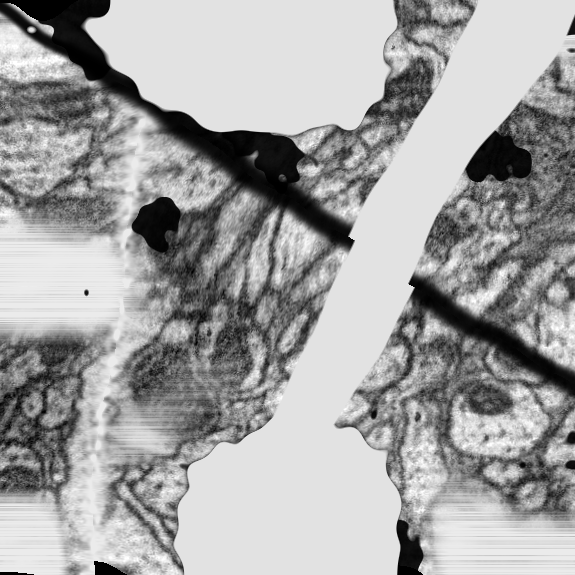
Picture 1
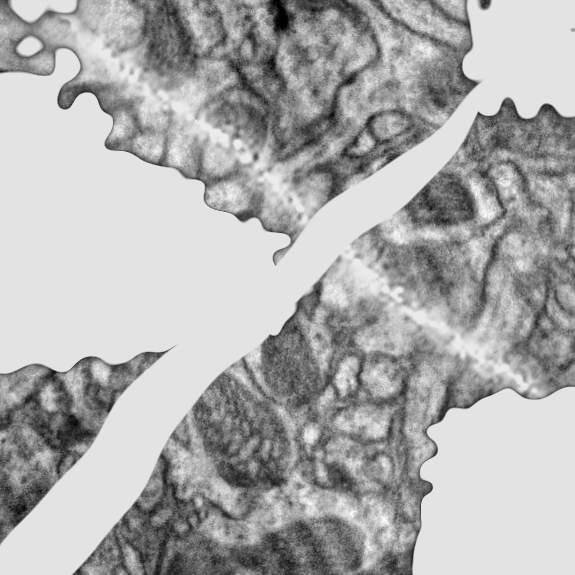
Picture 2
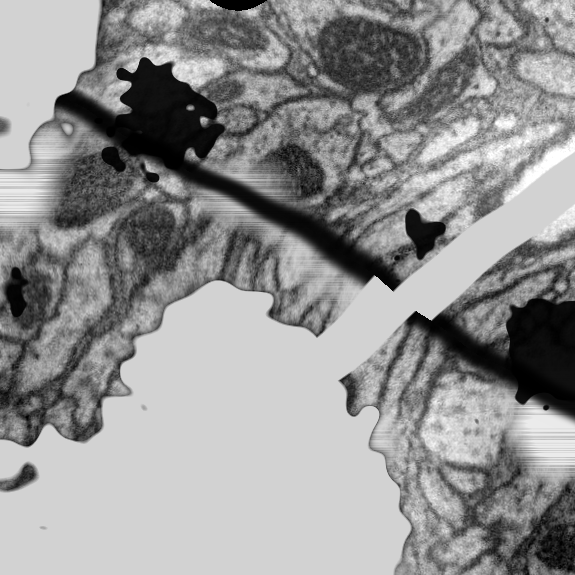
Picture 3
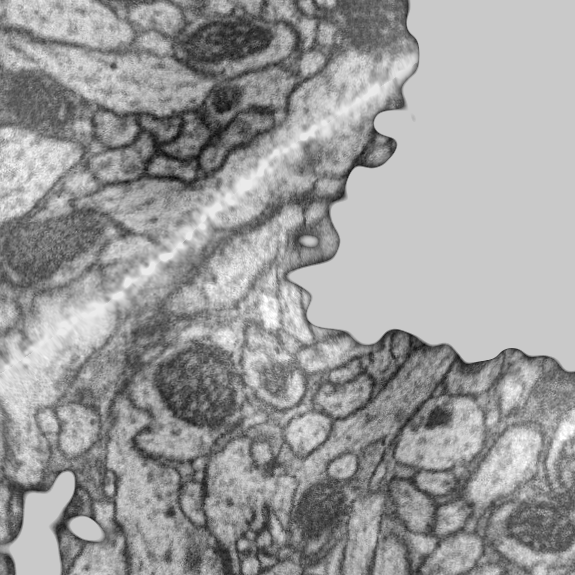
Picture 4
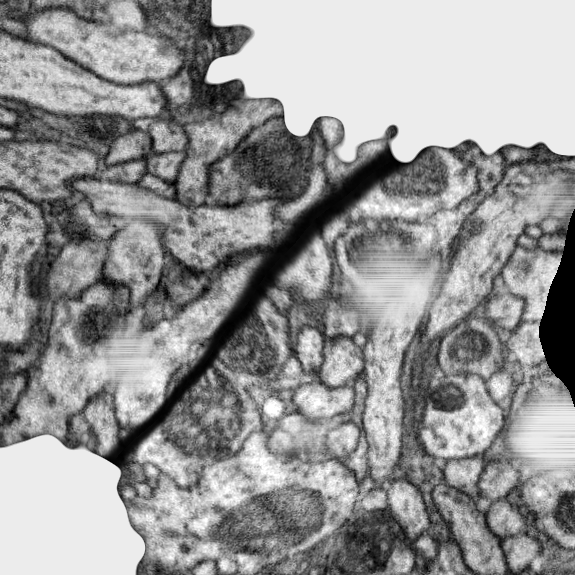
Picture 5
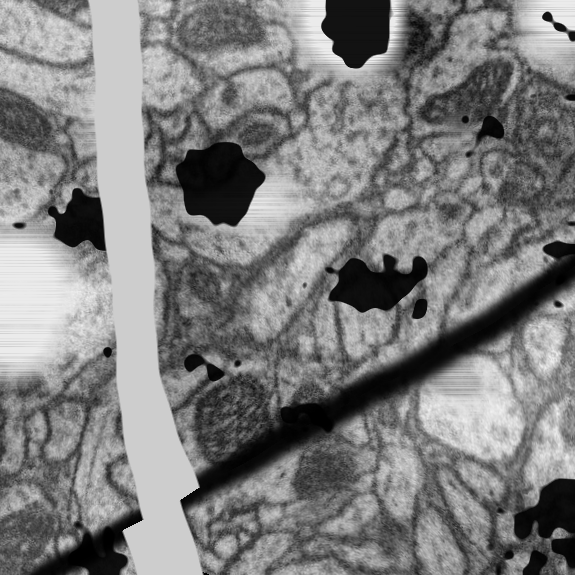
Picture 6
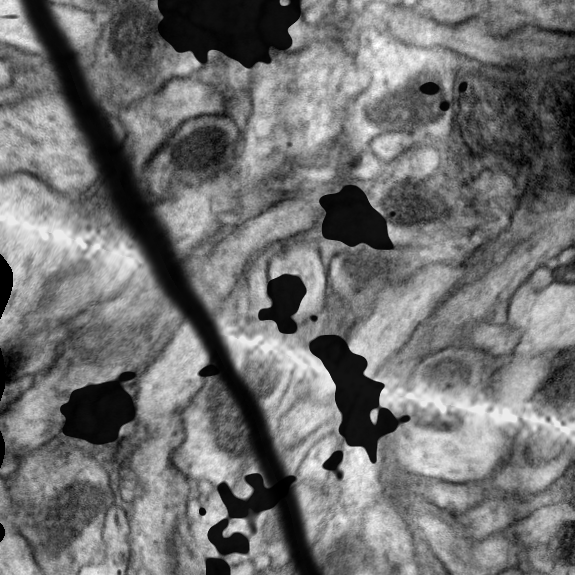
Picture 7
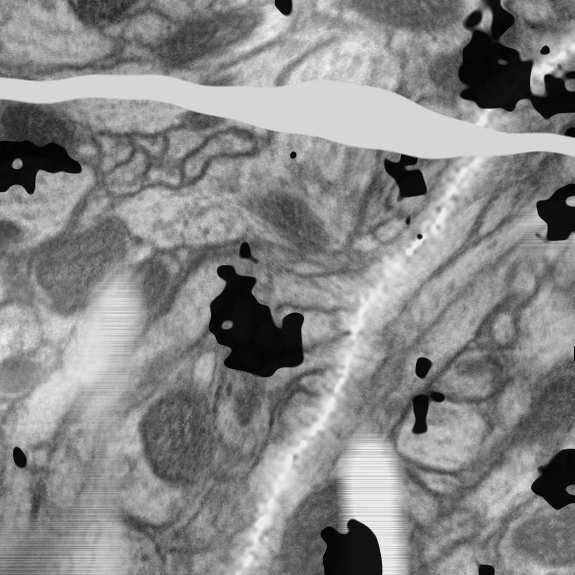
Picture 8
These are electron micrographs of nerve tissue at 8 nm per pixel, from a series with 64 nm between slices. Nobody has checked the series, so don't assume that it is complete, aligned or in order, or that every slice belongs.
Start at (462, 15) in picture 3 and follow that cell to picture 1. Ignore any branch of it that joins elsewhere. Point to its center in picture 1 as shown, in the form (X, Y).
(398, 81)

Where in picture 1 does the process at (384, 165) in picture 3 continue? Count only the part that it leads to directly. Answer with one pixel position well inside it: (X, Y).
(358, 155)

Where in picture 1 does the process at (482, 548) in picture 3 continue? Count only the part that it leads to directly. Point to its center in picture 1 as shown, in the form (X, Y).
(533, 495)

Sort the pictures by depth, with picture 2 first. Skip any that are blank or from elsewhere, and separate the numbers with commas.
2, 5, 7, 1, 6, 4, 8, 3

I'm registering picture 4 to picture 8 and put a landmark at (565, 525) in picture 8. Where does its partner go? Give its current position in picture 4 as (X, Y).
(552, 514)

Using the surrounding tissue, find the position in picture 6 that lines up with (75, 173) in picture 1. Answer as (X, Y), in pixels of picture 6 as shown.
(51, 201)

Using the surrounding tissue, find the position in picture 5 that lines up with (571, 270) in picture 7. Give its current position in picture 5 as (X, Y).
(556, 240)

